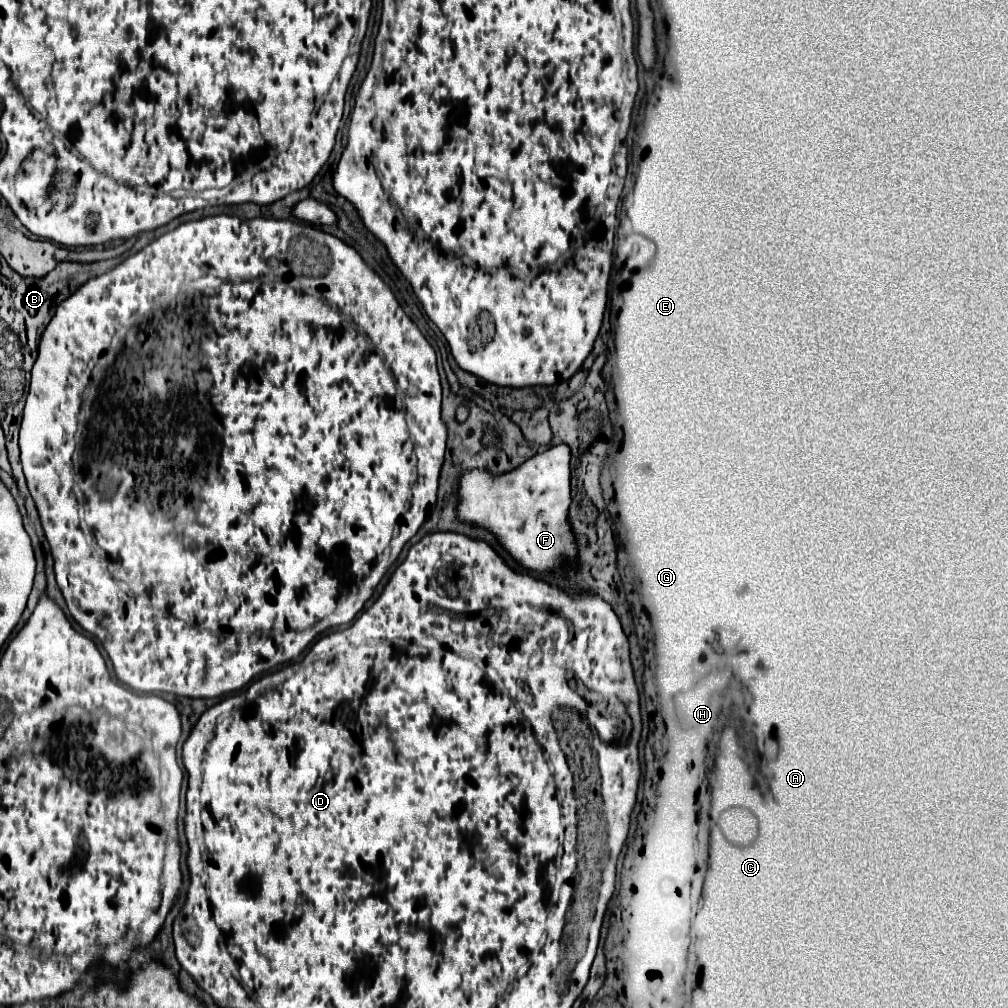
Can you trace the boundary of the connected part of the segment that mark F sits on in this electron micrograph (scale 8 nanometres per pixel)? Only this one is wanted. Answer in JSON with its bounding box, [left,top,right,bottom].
[458,444,576,570]

